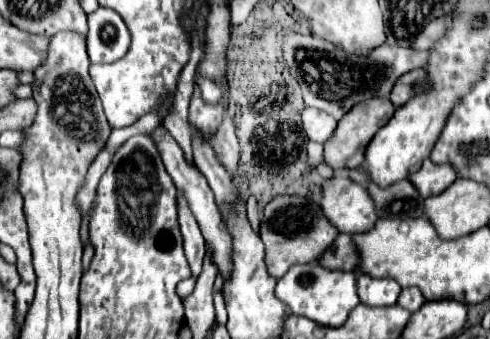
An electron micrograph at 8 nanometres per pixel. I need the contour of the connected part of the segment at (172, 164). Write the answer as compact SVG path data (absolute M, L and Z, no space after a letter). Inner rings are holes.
M157 126L157 128L149 134L149 138L153 138L153 142L155 142L155 146L157 146L159 154L161 154L161 160L163 160L163 164L165 164L165 170L167 170L169 176L173 178L177 190L187 198L187 204L189 204L189 208L191 208L191 212L193 212L193 216L195 216L195 220L197 220L197 224L199 224L199 228L201 228L201 234L203 234L205 242L211 246L211 250L213 250L213 260L215 260L215 264L217 264L219 274L223 276L223 280L229 280L231 270L233 270L233 264L231 264L233 242L231 242L231 234L227 232L227 228L225 228L225 224L223 224L223 220L221 220L221 216L219 216L215 198L211 196L211 188L209 188L209 184L207 184L205 176L203 176L191 162L185 160L185 154L183 154L181 146L175 142L175 138L167 132L165 126Z

